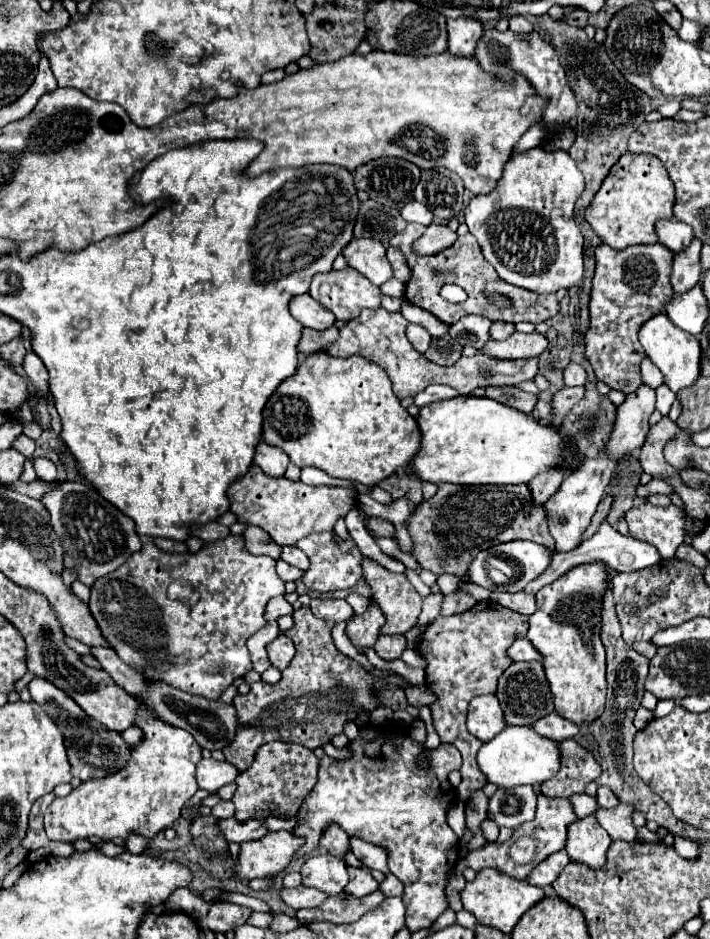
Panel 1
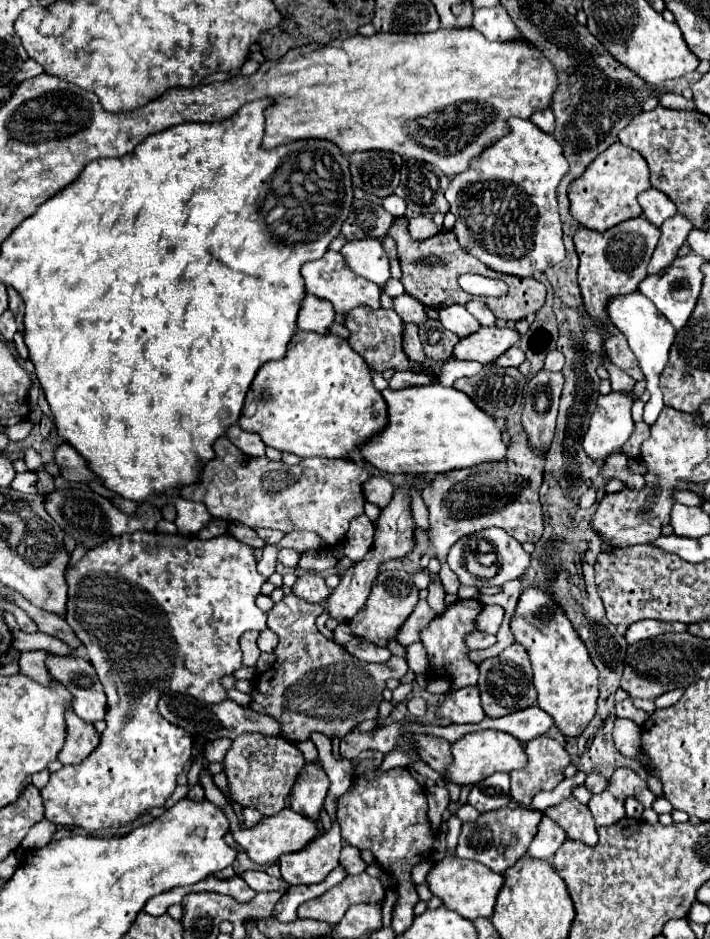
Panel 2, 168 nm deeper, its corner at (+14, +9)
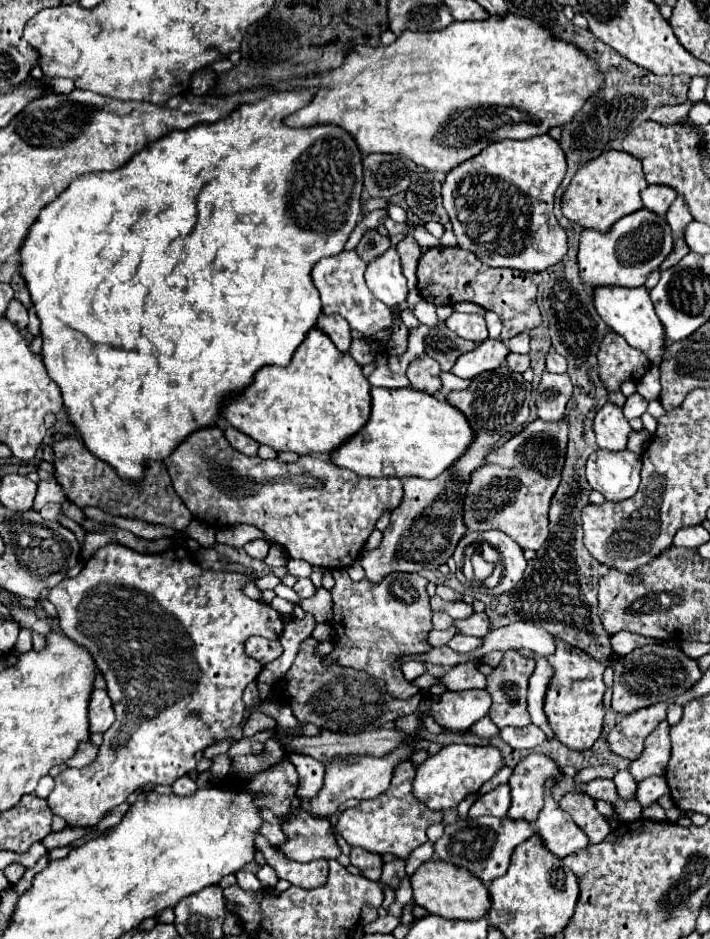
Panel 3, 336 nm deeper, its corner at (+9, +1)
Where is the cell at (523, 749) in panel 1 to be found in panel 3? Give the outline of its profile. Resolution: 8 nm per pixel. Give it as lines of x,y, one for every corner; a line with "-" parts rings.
447,745
437,755
429,757
417,767
413,781
413,793
419,801
425,801
429,809
451,809
457,807
467,795
479,791
499,769
505,767
503,753
497,747
475,747
475,745

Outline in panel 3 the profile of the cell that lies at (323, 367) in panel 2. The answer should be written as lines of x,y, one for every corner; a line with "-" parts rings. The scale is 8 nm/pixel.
311,329
305,341
297,347
289,367
263,367
255,373
251,387
247,387
237,399
225,405
223,419
231,423
241,433
249,435
261,445
273,447
277,453
293,451
297,455
313,455
313,453
333,453
349,437
357,435
369,421
371,409
371,385
367,377
361,373
361,365
349,357
349,353
341,353
331,339
319,331

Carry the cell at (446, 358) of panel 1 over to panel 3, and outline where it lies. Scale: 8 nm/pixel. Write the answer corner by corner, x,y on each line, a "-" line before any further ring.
439,329
439,331
433,331
431,335
425,337
425,353
429,357
433,357
441,365
441,371
451,371
455,361
463,353
475,349
477,345
479,343
473,343
473,341
457,337
449,329

